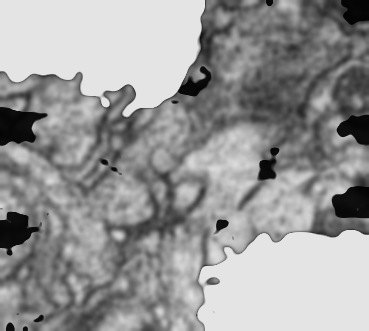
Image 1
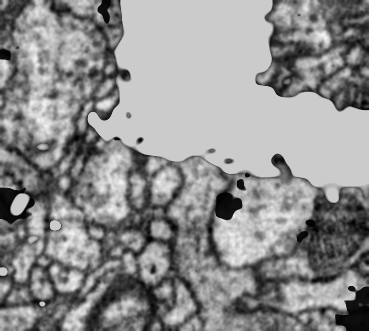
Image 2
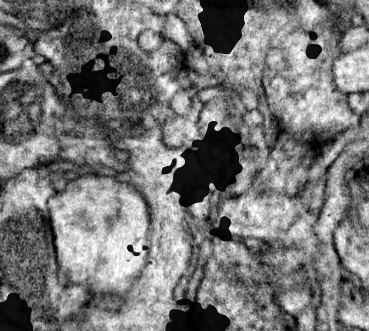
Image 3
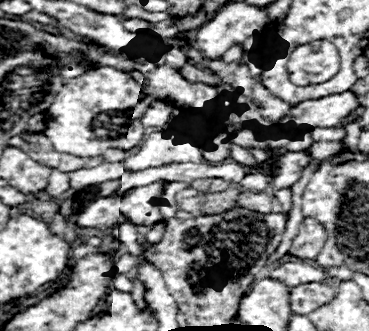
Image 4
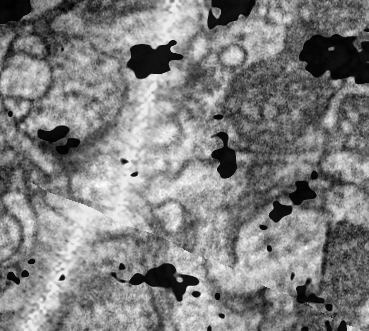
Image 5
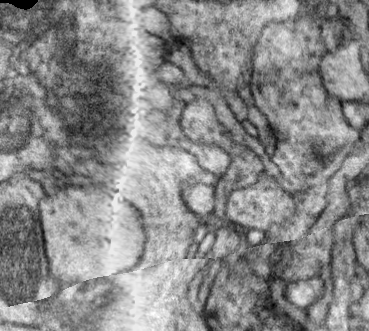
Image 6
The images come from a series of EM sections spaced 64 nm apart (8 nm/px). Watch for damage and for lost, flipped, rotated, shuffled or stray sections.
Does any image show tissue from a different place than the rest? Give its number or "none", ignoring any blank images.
4

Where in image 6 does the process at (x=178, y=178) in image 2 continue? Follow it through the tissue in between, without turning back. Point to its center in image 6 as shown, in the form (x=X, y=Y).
(x=199, y=197)

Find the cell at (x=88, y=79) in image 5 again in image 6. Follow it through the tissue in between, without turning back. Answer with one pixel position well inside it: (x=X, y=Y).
(x=286, y=79)

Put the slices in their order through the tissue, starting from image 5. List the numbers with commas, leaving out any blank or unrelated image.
5, 3, 6, 1, 2

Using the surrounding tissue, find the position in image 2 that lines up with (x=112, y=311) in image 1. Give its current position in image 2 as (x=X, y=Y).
(x=120, y=294)

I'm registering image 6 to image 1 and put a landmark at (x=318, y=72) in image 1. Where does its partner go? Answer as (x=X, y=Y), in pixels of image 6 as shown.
(x=55, y=90)

